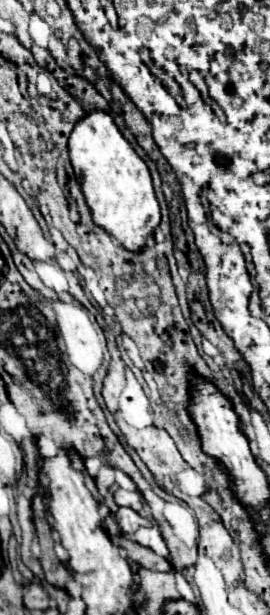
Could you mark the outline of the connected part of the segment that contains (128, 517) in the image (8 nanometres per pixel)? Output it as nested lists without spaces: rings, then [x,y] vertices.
[[[120,508],[116,512],[116,522],[124,534],[134,534],[140,526],[150,526],[150,520],[136,514],[132,508]]]

